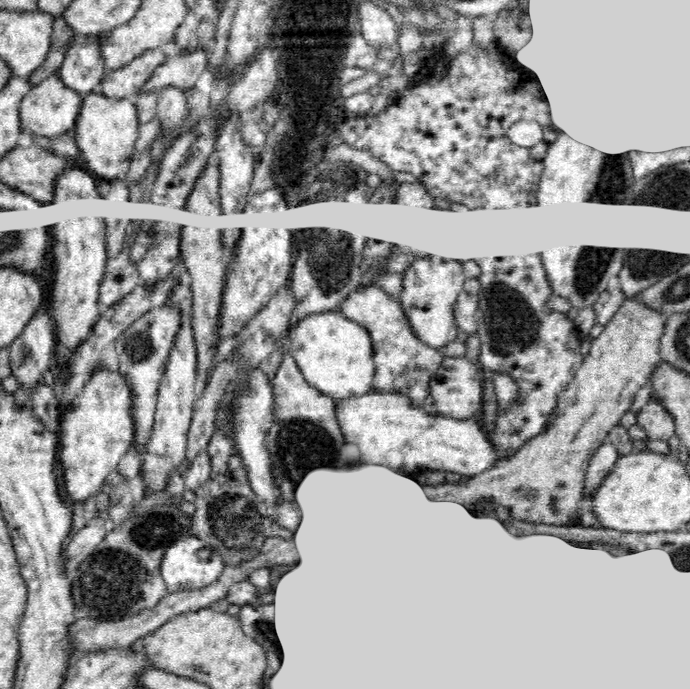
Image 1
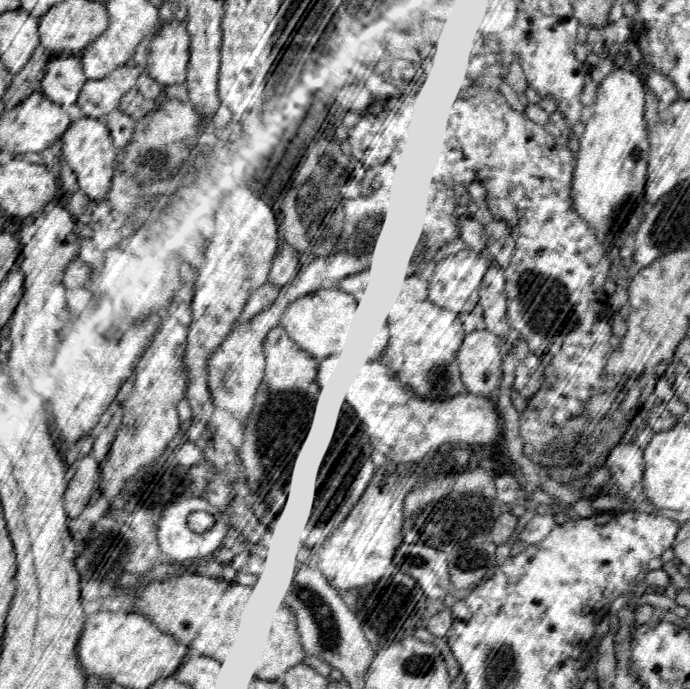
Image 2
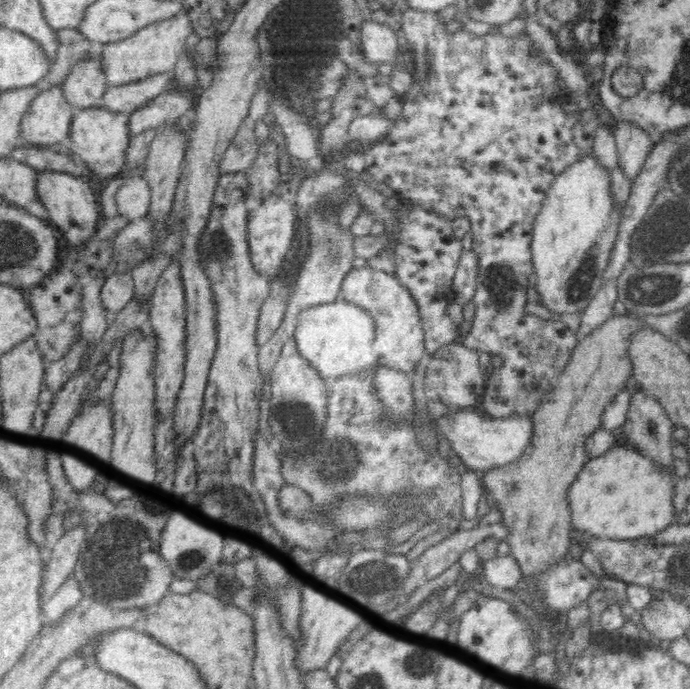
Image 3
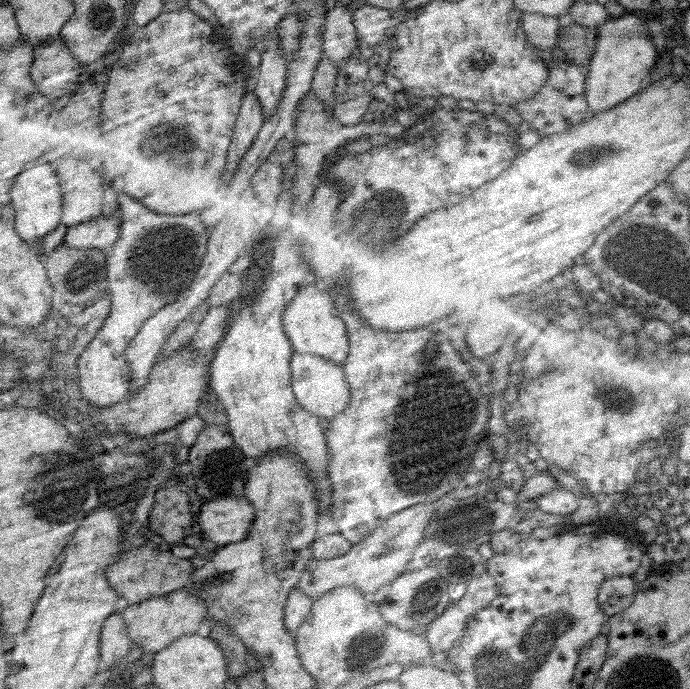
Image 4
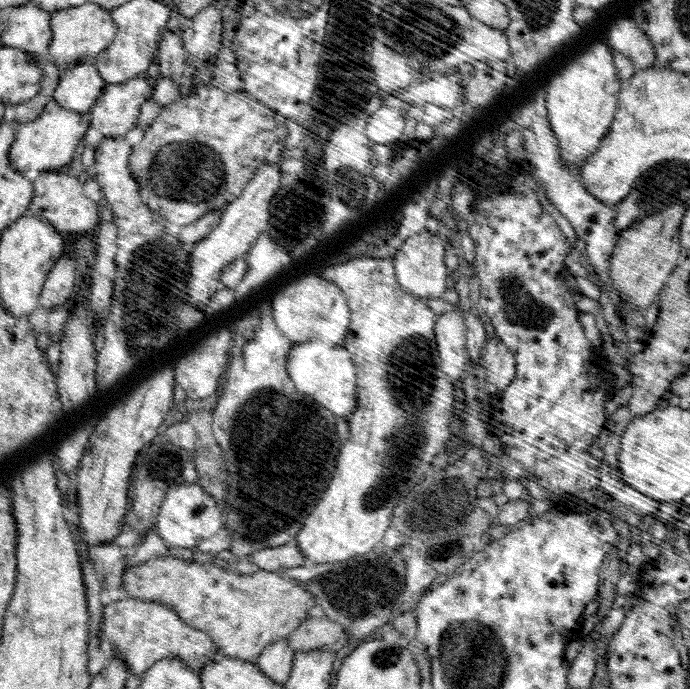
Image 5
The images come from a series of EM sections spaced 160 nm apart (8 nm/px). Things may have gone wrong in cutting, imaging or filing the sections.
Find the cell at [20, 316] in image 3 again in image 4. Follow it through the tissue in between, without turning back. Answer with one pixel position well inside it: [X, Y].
[37, 194]

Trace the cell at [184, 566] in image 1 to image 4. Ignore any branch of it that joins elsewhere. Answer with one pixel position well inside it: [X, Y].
[225, 521]

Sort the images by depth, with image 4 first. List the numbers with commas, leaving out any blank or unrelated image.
4, 5, 2, 1, 3

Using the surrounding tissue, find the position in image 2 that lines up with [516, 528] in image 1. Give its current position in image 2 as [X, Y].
[537, 507]

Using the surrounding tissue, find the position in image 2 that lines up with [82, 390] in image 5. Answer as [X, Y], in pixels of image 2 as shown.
[33, 365]

